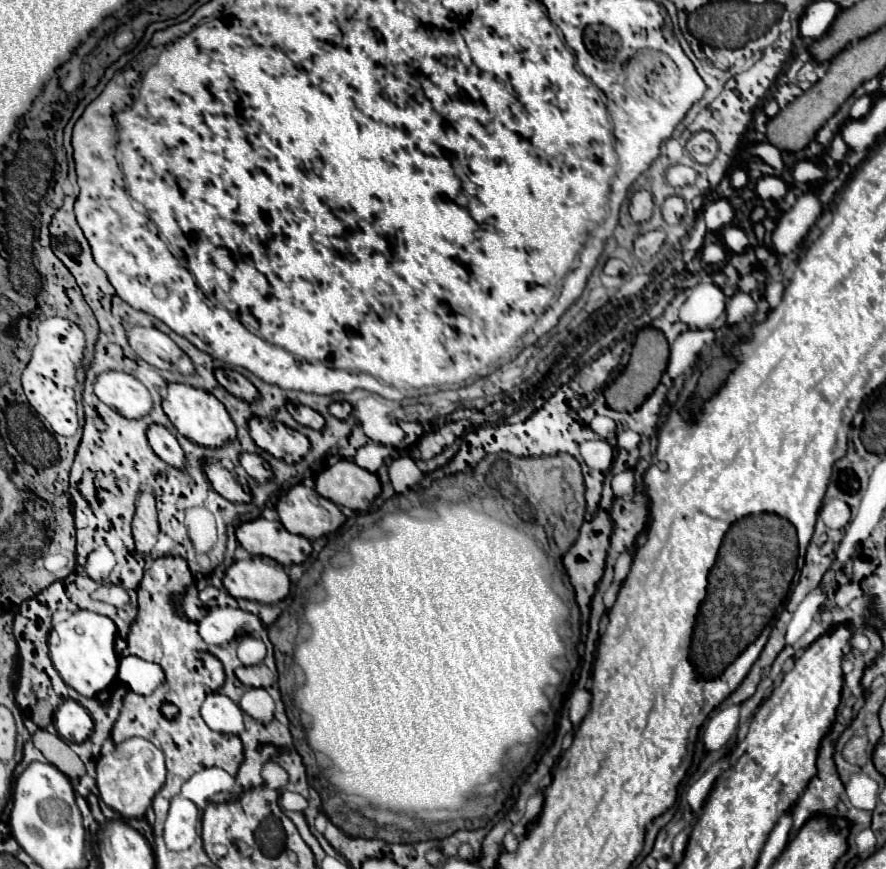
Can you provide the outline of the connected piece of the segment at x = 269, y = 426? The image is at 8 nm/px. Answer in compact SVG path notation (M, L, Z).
M251 418L249 428L251 428L251 438L261 450L269 452L275 458L281 458L287 462L291 460L291 464L299 462L311 448L309 440L303 434L299 434L297 430L291 430L289 426L283 426L281 422Z

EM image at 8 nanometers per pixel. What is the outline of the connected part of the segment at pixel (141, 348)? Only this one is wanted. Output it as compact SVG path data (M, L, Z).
M131 328L127 330L131 348L155 368L181 372L181 374L195 374L191 358L163 332L157 328Z

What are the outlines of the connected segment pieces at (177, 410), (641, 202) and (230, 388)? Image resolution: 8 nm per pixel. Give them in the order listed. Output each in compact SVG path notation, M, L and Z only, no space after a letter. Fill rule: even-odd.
M171 384L169 394L163 400L163 410L165 410L169 422L177 428L177 432L199 446L217 448L217 446L223 446L237 438L235 424L233 424L231 416L227 414L225 406L213 394L207 394L205 390L185 386L185 384Z
M639 190L633 194L631 198L631 204L629 204L629 214L635 222L643 224L651 218L651 212L653 212L653 196L647 192L647 190Z
M219 368L219 370L215 370L215 378L229 394L233 394L233 396L245 400L245 402L259 398L257 388L243 374L239 374L235 370L221 370Z

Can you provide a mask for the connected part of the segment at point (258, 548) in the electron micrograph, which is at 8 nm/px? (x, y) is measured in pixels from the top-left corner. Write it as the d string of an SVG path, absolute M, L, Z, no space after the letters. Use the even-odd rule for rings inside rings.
M265 518L245 522L237 528L239 544L253 556L267 556L283 566L301 564L311 554L311 542L285 530L281 522Z

